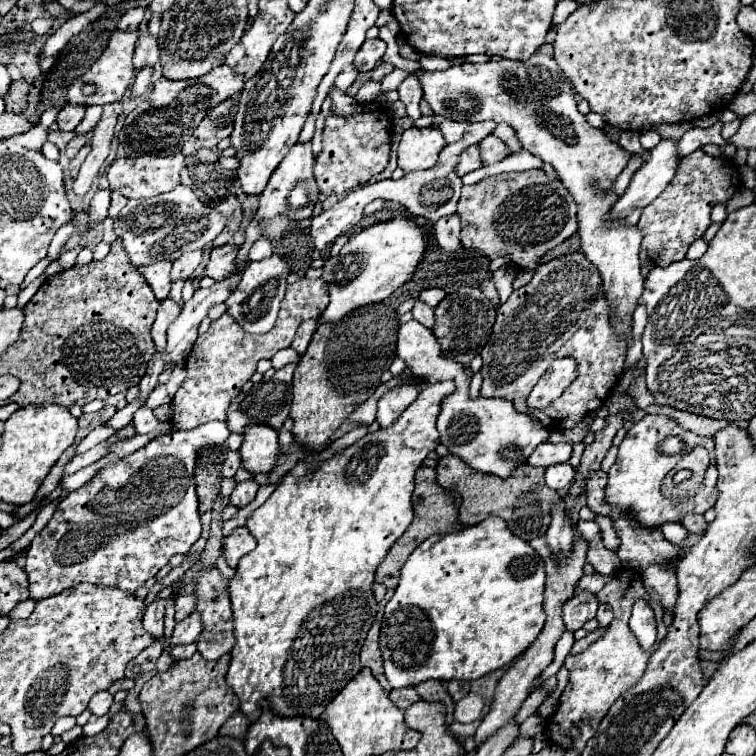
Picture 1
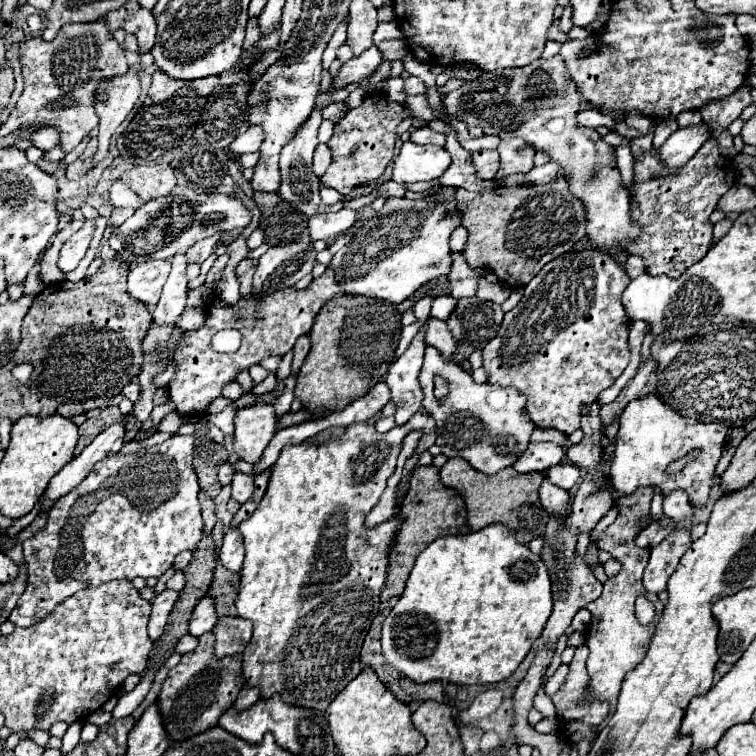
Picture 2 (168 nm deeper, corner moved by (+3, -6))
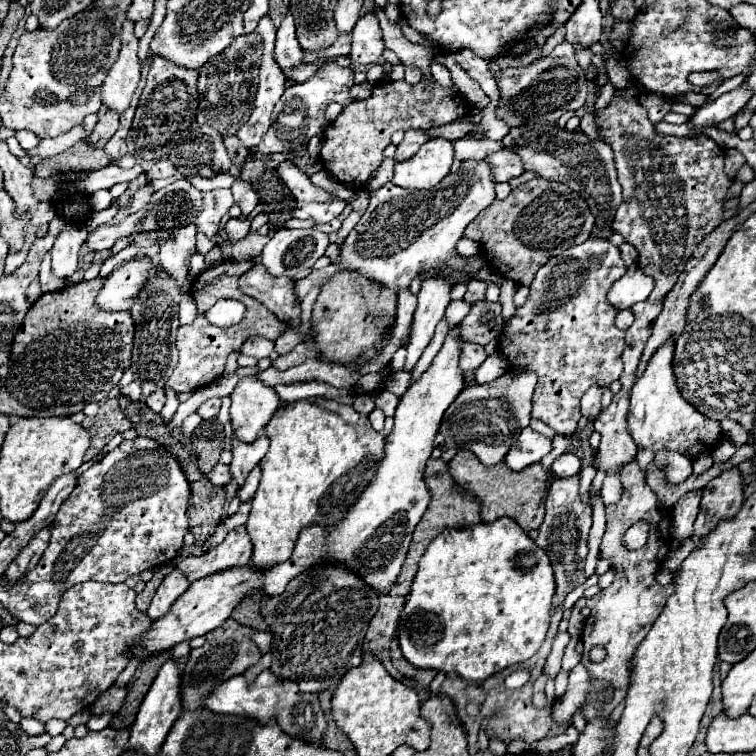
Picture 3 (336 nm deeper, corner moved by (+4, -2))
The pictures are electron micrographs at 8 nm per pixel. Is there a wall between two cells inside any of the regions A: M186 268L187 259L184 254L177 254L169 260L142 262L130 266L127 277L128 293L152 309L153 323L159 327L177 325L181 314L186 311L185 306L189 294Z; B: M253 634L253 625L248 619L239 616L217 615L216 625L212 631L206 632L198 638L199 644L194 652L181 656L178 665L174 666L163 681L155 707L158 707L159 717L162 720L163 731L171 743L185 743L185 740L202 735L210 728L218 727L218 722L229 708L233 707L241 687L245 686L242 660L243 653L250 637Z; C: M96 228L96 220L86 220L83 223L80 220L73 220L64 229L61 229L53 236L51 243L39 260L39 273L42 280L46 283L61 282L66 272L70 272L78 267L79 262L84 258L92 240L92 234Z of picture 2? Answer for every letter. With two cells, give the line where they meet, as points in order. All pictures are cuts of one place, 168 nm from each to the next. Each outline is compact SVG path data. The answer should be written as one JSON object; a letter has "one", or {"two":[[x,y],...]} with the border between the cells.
{"A":{"two":[[169,260],[170,271],[162,284],[157,303],[151,308]]},"B":{"two":[[212,631],[214,637],[212,651],[219,659],[226,655],[242,653]]},"C":{"two":[[83,223],[59,250],[57,266],[64,273]]}}

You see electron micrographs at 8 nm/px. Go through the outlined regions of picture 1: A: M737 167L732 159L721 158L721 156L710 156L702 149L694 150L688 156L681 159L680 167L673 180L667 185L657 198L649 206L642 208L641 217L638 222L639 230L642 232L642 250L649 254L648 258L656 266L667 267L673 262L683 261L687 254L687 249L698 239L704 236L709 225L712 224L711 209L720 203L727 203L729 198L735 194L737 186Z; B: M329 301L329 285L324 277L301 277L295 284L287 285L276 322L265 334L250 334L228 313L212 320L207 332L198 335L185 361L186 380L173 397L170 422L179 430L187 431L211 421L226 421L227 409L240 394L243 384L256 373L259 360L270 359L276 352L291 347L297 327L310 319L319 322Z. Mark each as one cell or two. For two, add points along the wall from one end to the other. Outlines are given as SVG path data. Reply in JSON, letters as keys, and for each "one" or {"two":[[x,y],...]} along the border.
{"A":"one","B":"one"}

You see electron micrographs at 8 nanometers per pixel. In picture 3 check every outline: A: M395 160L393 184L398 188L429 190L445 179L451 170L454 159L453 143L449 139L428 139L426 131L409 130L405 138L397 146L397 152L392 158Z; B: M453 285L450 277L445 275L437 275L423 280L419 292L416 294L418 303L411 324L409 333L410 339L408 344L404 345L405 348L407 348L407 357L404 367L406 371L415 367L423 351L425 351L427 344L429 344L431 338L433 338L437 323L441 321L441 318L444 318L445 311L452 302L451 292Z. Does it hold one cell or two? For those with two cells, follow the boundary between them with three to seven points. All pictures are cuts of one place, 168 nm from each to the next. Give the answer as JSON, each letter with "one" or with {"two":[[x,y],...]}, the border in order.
{"A":{"two":[[428,139],[410,157],[396,163]]},"B":"one"}

